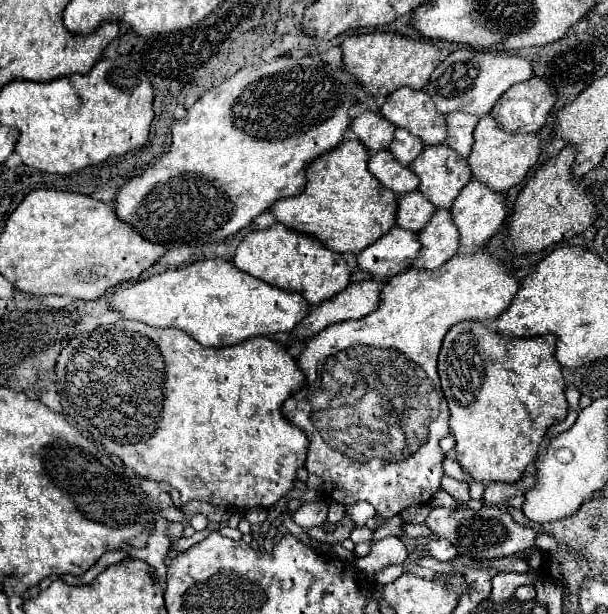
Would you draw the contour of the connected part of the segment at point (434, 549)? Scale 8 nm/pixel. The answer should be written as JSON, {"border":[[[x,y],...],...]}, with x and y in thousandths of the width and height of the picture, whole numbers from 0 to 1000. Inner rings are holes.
{"border":[[[729,876],[706,879],[706,883],[699,886],[699,896],[706,899],[706,906],[712,906],[712,909],[719,909],[719,912],[729,912],[729,915],[745,912],[745,909],[752,906],[752,893],[748,893],[742,883],[729,879]]]}

